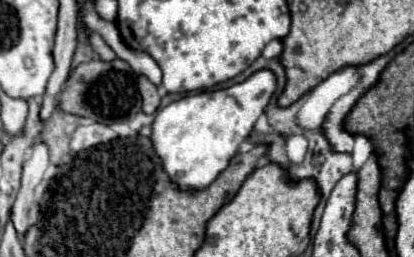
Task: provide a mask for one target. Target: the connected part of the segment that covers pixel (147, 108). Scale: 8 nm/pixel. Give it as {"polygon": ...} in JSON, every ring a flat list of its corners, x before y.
{"polygon":[[140,76,140,78,138,78,138,84,140,84,142,100,144,100,142,110,144,110,146,114,154,114,154,112,156,112,156,108,160,106,160,96,158,96,156,86,154,86,148,78,144,78,144,76]]}

